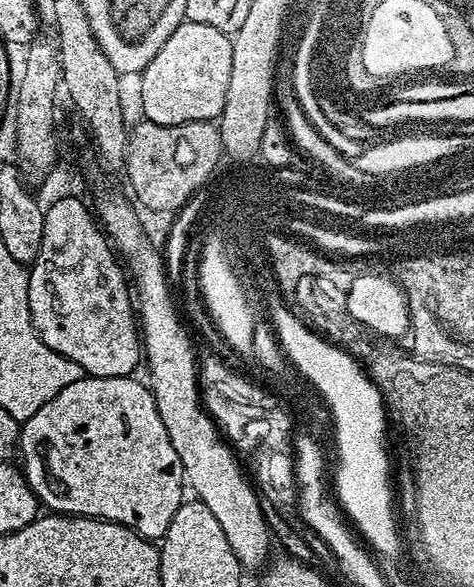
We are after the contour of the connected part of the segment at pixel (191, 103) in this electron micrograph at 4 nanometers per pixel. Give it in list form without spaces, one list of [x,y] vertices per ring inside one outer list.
[[[183,22],[176,30],[176,34],[172,34],[172,38],[168,38],[168,42],[164,42],[164,46],[160,46],[160,54],[156,54],[156,58],[152,58],[152,62],[148,62],[148,66],[140,73],[142,80],[142,116],[147,120],[156,122],[160,126],[176,126],[184,122],[196,122],[197,120],[217,121],[224,110],[224,102],[228,98],[228,82],[232,78],[232,40],[227,33],[216,30],[216,26],[204,26],[200,22]]]

